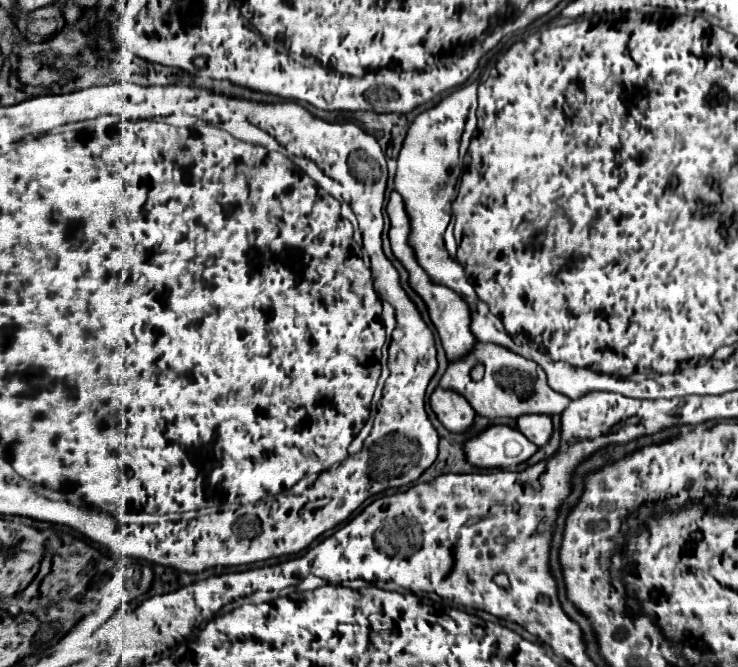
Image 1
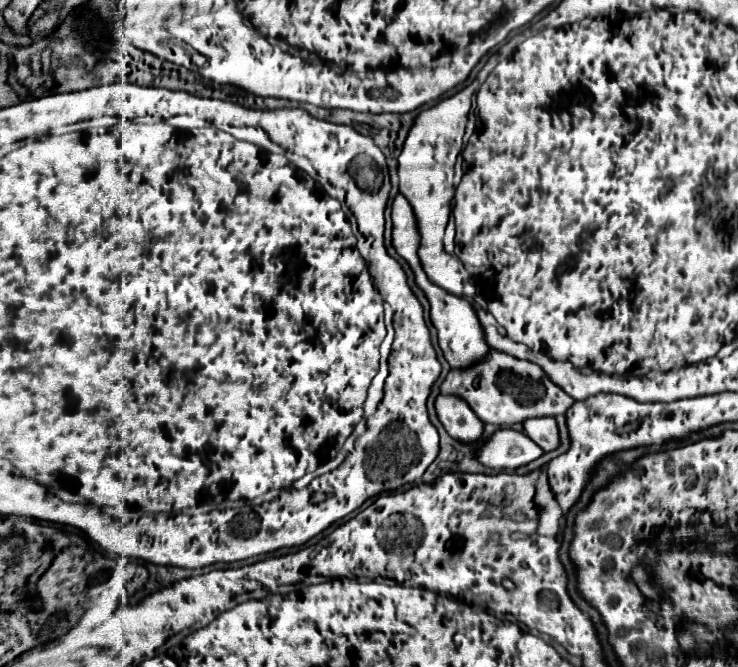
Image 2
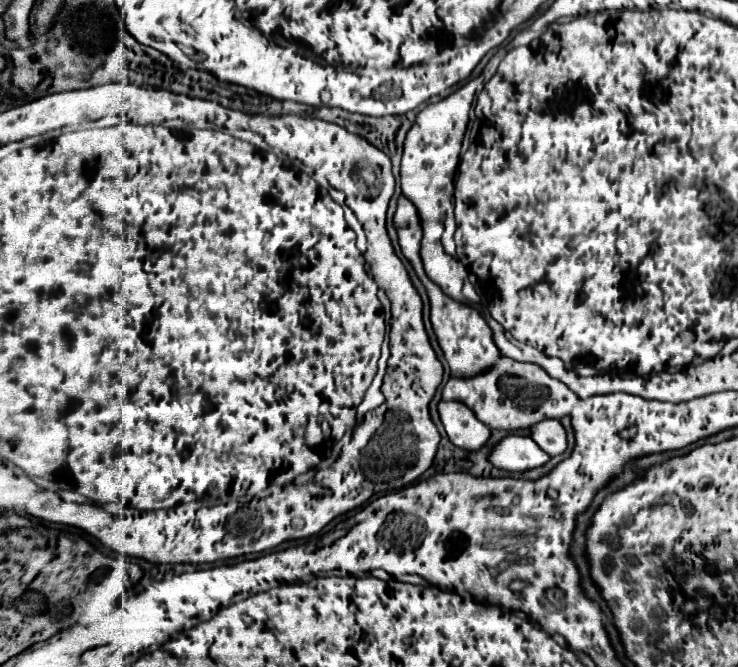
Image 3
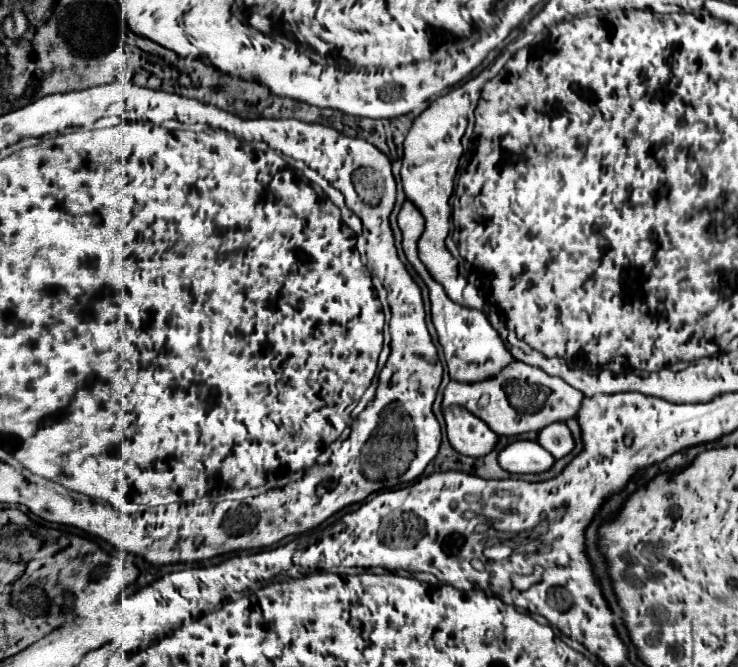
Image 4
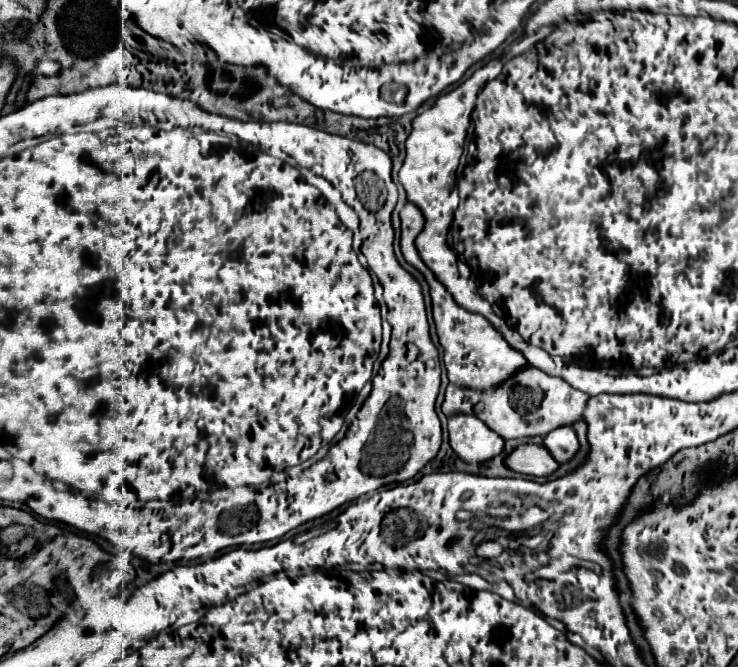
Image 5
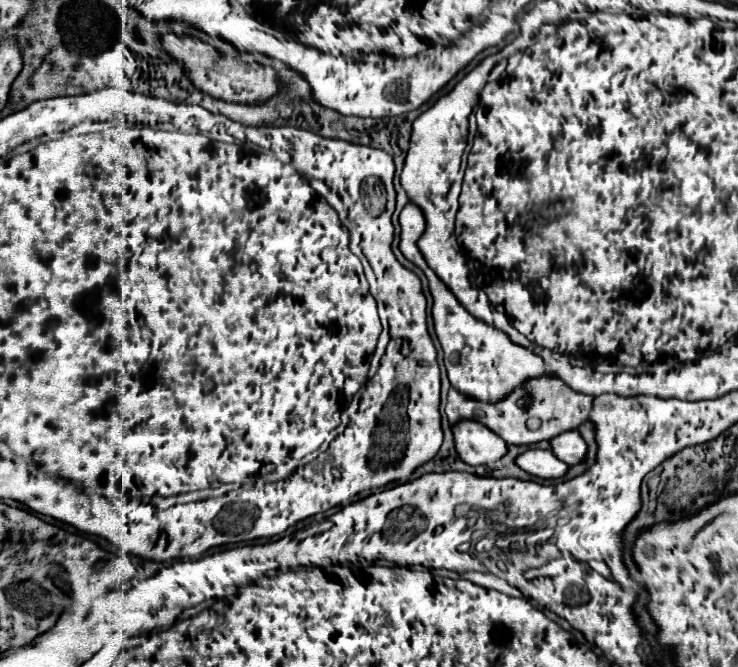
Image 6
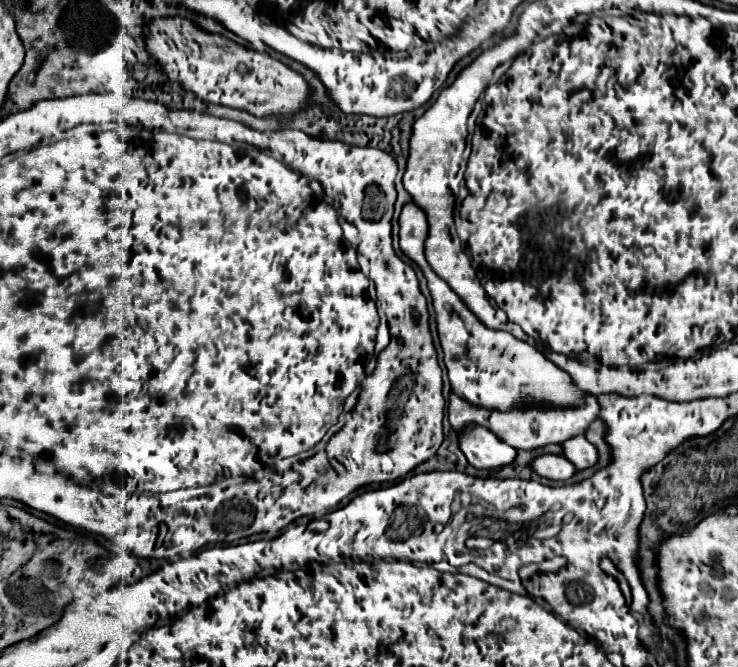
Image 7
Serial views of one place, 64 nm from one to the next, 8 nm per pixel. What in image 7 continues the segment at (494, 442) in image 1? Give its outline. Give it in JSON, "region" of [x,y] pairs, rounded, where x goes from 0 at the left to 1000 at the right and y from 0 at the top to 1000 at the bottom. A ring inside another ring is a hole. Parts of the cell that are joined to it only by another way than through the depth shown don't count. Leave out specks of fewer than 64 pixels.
{"region":[[[737,681],[721,693],[721,702],[729,714],[743,717],[743,720],[770,720],[778,714],[780,702],[772,690],[764,684],[751,684],[751,681]]]}

